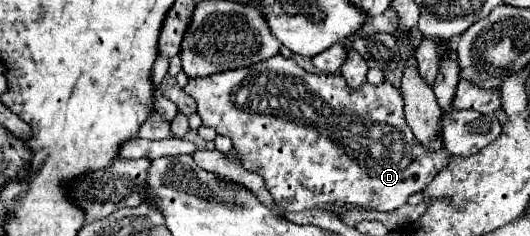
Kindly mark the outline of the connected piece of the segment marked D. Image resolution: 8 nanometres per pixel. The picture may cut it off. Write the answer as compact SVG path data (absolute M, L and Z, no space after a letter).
M275 55L273 59L259 61L251 67L191 79L185 89L197 101L197 113L201 115L203 125L215 127L219 135L233 141L243 167L265 179L273 201L283 211L395 211L407 203L409 195L423 191L451 157L445 149L429 153L413 139L413 131L403 115L401 91L389 81L381 85L365 83L353 89L343 75L307 73L293 59Z

